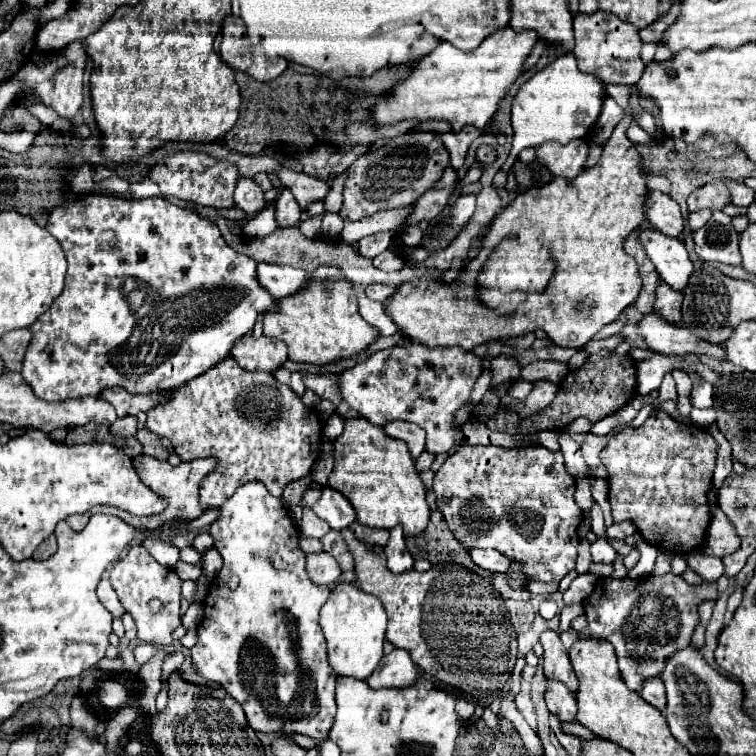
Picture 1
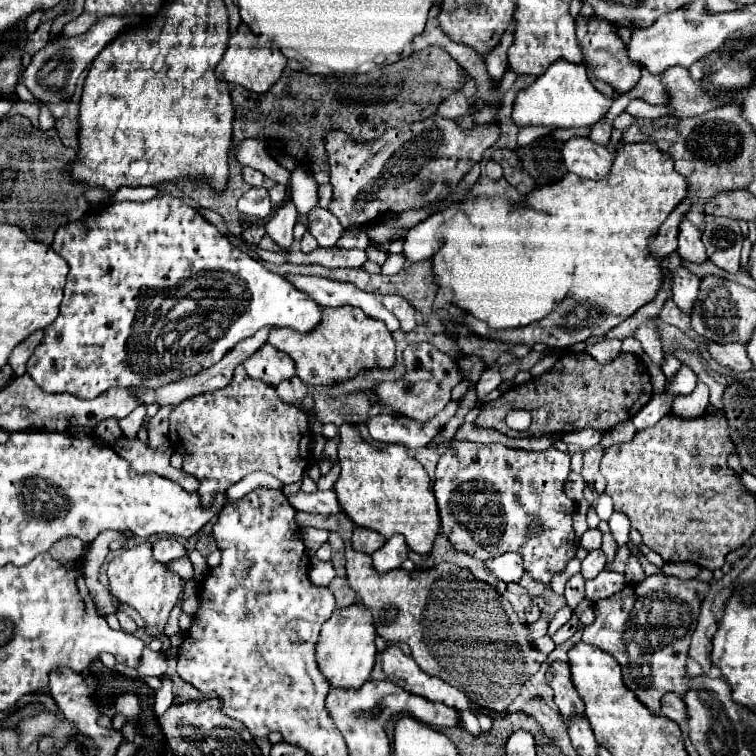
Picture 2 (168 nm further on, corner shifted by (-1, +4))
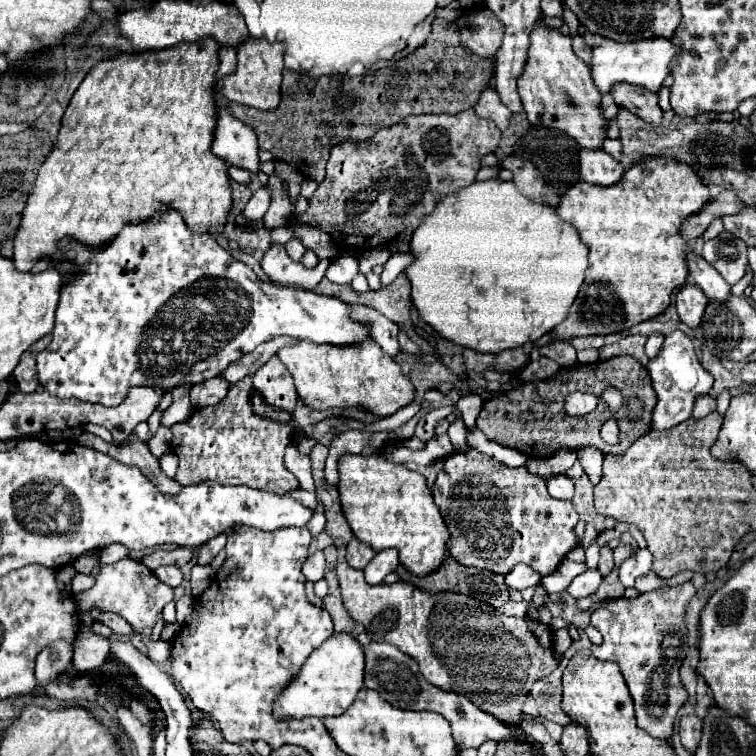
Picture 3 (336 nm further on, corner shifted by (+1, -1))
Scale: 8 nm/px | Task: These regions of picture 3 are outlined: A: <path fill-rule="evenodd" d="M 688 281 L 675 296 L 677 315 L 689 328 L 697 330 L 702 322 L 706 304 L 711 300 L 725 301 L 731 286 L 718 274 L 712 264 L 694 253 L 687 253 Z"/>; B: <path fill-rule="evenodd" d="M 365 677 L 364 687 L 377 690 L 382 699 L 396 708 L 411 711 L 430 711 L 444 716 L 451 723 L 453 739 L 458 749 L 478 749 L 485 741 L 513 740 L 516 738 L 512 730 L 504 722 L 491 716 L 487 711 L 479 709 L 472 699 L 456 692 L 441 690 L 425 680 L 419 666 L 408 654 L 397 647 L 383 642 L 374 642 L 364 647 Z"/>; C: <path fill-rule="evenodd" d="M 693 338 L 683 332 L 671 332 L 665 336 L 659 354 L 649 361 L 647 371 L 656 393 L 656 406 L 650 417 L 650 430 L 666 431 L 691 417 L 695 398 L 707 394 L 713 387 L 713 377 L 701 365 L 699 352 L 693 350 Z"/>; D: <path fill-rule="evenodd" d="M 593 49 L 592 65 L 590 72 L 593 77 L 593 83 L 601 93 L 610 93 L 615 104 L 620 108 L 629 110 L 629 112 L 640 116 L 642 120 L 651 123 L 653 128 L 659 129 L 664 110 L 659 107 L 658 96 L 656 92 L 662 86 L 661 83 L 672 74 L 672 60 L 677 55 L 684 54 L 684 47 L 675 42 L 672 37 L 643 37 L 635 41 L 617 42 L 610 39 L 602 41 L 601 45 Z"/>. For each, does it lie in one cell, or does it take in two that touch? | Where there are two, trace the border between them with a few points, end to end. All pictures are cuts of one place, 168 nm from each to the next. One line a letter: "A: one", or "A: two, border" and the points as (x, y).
A: two, border (687, 282), (694, 283), (709, 301)
B: one
C: one
D: two, border (610, 92), (610, 88), (616, 82), (625, 81), (646, 87), (655, 93)

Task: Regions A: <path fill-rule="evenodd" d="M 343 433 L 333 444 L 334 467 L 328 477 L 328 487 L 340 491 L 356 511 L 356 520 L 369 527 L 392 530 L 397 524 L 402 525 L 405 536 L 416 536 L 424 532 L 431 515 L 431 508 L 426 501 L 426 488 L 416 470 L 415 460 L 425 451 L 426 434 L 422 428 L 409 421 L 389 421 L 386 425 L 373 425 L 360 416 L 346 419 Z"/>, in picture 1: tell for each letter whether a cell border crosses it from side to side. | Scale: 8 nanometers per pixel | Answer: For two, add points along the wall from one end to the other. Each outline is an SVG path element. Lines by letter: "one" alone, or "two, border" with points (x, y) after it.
A: two, border (383, 426), (382, 429), (391, 437), (398, 438), (406, 443), (409, 453), (415, 459)

